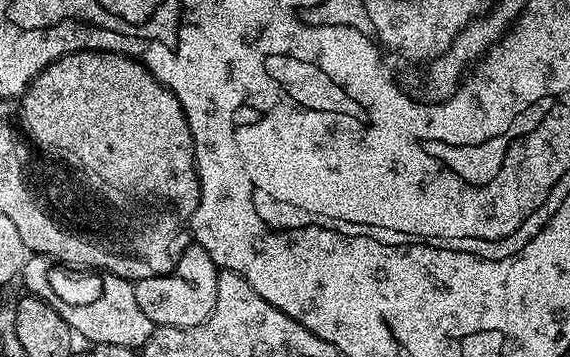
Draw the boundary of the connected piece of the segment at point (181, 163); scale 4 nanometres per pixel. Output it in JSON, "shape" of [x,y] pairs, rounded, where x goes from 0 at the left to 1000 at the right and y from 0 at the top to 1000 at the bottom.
{"shape":[[[132,143],[128,151],[114,151],[89,174],[79,196],[53,232],[40,258],[33,294],[37,322],[44,345],[46,370],[63,378],[74,398],[88,401],[100,412],[118,412],[118,423],[132,423],[160,479],[174,479],[188,513],[202,513],[202,524],[216,524],[216,535],[237,535],[237,546],[279,546],[279,557],[314,557],[319,535],[335,535],[335,549],[325,557],[330,583],[342,583],[351,569],[351,507],[342,468],[342,398],[337,389],[337,367],[332,361],[323,308],[318,305],[311,272],[293,244],[282,238],[253,179],[235,157],[205,151],[198,143]]]}

